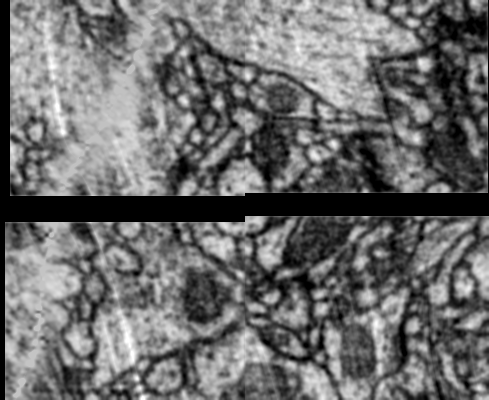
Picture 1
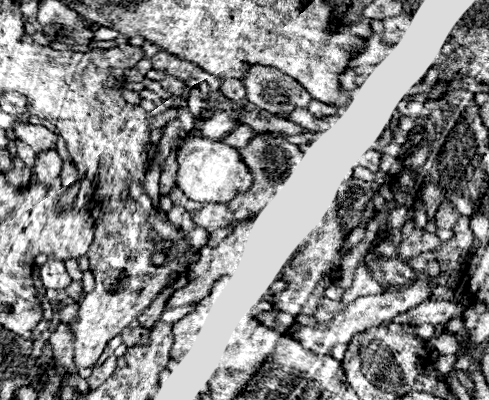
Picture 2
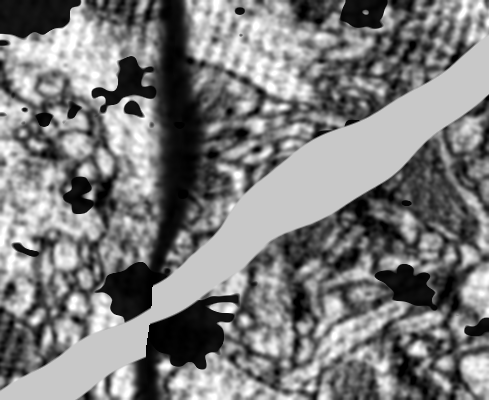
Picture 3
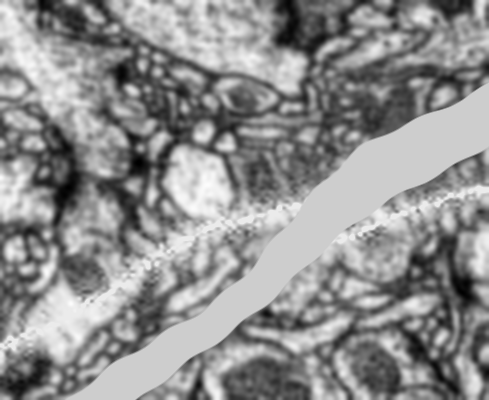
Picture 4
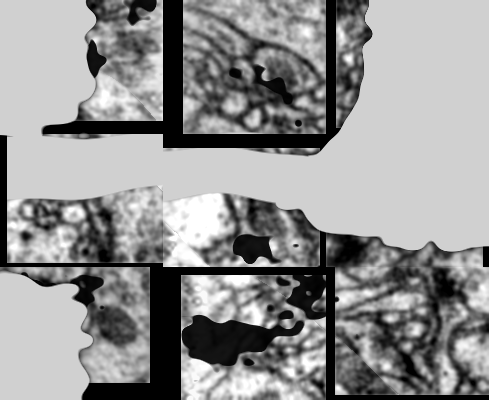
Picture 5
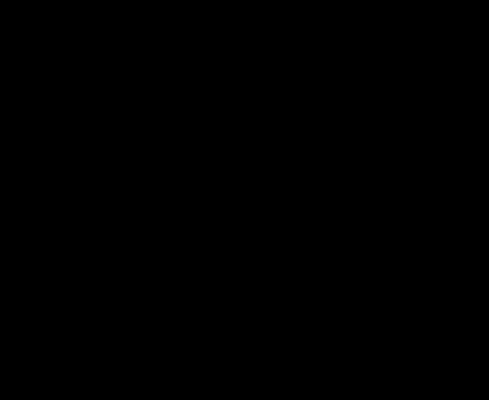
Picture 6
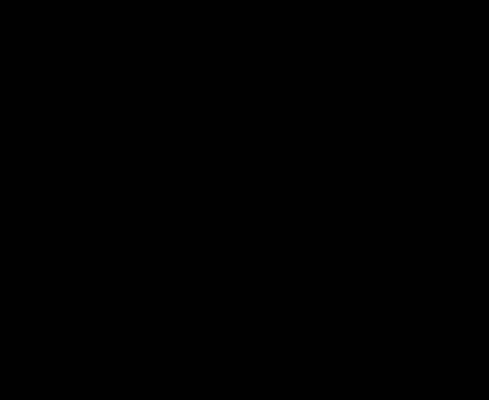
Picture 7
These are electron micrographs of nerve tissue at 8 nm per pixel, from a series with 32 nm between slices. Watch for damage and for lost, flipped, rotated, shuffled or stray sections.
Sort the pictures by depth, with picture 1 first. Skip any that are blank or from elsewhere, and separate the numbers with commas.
1, 3, 2, 5, 4

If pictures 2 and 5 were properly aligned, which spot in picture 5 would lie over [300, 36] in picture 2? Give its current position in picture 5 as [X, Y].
[318, 19]

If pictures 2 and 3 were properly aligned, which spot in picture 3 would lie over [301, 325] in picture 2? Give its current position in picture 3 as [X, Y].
[277, 368]

